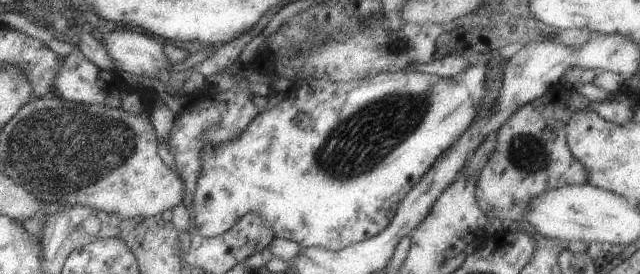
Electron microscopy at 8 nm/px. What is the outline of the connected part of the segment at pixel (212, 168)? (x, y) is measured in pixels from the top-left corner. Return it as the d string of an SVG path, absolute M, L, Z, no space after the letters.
M486 55L480 63L472 63L466 71L460 75L444 78L435 74L424 74L418 71L406 73L400 72L382 73L376 77L366 77L363 80L353 78L348 82L334 82L330 79L309 81L300 89L300 93L292 93L270 111L262 111L259 117L252 123L244 137L230 141L230 143L216 147L212 153L204 153L204 175L200 187L196 193L196 225L202 231L202 235L208 238L223 237L231 231L240 219L243 219L252 211L258 211L264 215L266 223L276 229L278 238L292 240L300 243L304 248L324 247L332 251L343 251L350 245L367 241L375 236L380 236L392 225L396 215L396 205L403 202L403 197L432 169L439 157L448 151L466 133L466 129L475 121L478 109L484 99L486 81L488 81L488 63L490 57Z

